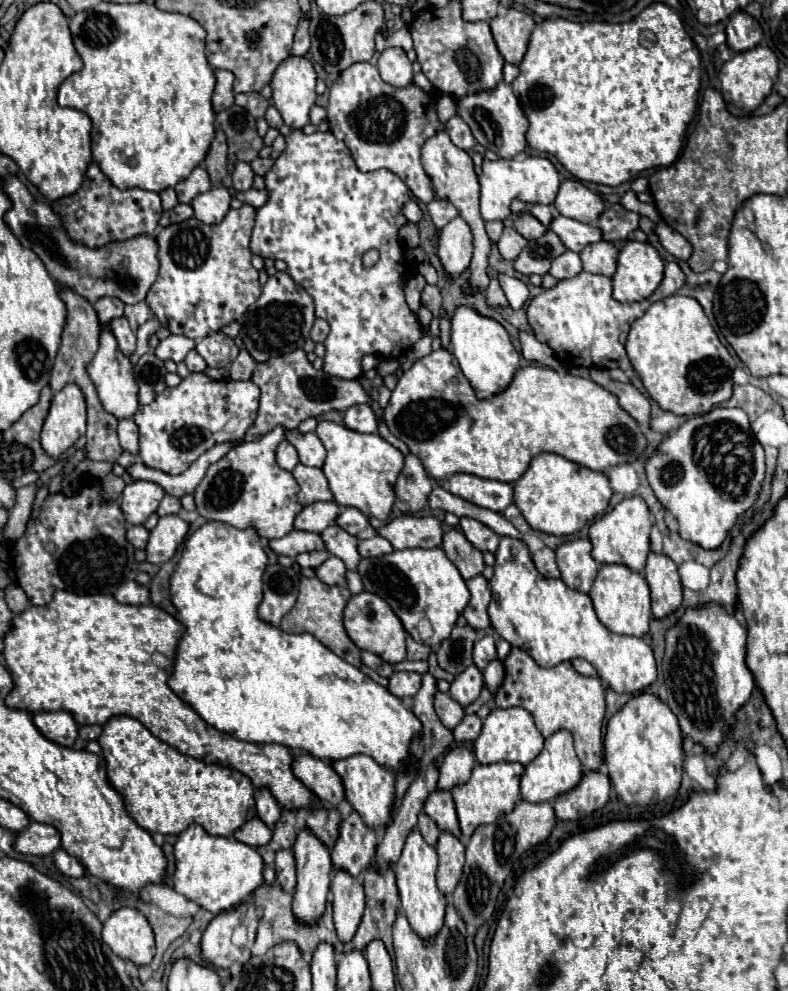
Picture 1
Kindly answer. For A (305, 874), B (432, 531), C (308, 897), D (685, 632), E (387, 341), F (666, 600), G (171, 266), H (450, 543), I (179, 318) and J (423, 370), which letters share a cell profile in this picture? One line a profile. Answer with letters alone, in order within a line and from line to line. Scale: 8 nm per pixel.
A C
B
D
E
F
G I
H
J

